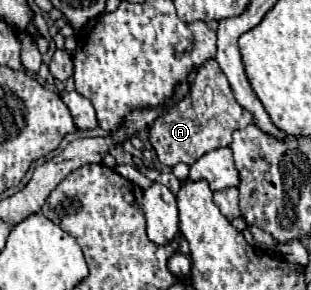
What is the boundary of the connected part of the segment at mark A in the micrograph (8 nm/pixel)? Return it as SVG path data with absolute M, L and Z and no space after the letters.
M208 59L196 73L192 89L186 97L176 101L164 117L158 117L150 127L150 143L156 149L156 155L162 165L174 167L178 163L192 165L204 153L220 147L228 147L232 143L232 131L242 129L254 121L252 113L238 105L228 79L224 77L216 59Z

